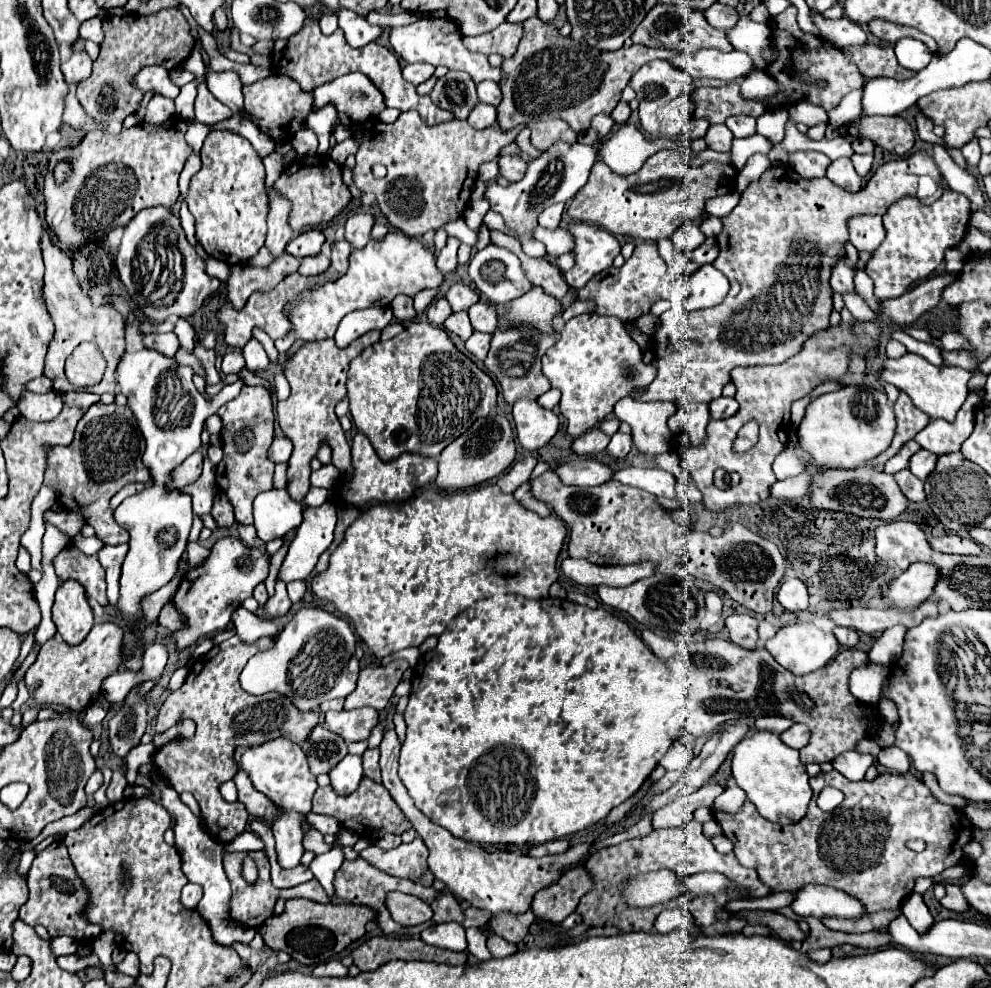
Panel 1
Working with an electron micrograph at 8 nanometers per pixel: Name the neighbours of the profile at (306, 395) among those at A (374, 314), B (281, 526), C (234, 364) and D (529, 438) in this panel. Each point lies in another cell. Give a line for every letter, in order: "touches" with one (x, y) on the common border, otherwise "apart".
A: touches (354, 339)
B: touches (292, 498)
C: apart
D: apart

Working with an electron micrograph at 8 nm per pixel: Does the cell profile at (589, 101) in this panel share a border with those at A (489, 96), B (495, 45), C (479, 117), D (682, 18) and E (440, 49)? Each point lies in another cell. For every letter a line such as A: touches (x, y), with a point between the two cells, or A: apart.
A: touches (501, 94)
B: touches (518, 42)
C: touches (496, 114)
D: touches (655, 47)
E: touches (501, 74)

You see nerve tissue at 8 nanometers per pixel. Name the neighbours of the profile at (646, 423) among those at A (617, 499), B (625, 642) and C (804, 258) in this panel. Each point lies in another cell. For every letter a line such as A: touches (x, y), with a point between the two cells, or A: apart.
A: apart
B: apart
C: touches (659, 400)

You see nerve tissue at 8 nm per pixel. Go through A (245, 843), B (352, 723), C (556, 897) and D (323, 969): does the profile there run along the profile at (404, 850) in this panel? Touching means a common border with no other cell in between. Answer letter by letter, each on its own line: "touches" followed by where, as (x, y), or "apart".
A: apart
B: apart
C: apart
D: apart

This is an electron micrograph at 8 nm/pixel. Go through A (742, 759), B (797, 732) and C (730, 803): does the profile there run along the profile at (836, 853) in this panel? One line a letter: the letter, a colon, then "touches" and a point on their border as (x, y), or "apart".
A: touches (779, 823)
B: apart
C: touches (730, 813)

